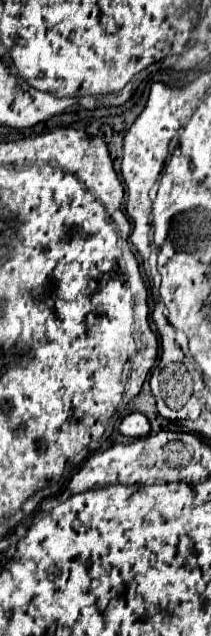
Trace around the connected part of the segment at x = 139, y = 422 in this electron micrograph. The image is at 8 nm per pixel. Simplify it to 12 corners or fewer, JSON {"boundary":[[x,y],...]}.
{"boundary":[[130,413],[120,423],[126,437],[146,437],[150,421],[142,413]]}

